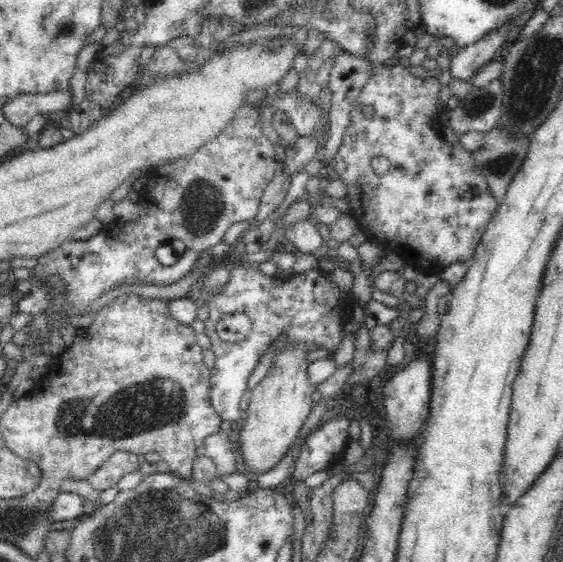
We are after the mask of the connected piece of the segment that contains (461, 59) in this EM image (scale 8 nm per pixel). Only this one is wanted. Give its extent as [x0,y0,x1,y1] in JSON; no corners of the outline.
[450,22,510,81]

